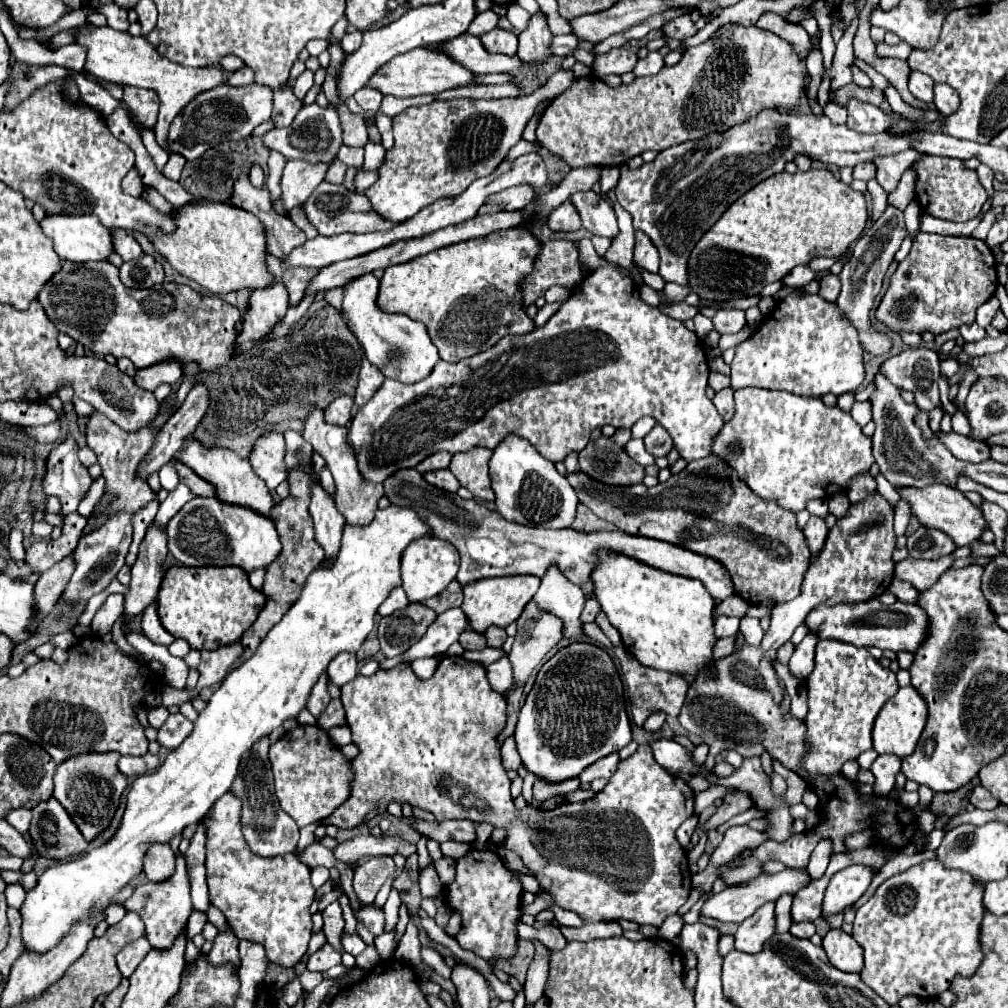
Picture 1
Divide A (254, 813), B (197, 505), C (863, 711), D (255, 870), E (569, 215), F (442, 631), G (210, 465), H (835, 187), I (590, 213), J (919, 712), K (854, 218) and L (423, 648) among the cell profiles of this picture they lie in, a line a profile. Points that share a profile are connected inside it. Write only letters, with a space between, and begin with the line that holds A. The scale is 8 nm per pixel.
A
B
C
D
E
F L
G
H K
I
J

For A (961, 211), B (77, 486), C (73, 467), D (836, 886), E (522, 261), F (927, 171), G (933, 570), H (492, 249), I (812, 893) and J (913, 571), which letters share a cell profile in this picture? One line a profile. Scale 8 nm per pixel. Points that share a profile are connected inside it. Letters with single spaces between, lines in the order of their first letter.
A F
B C
D
E H
G J
I

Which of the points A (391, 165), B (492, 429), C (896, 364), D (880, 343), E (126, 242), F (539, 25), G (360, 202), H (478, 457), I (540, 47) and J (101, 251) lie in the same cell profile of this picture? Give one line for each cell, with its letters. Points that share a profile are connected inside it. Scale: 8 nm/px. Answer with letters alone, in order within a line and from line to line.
A
B
C
D
E
F I
G
H
J

